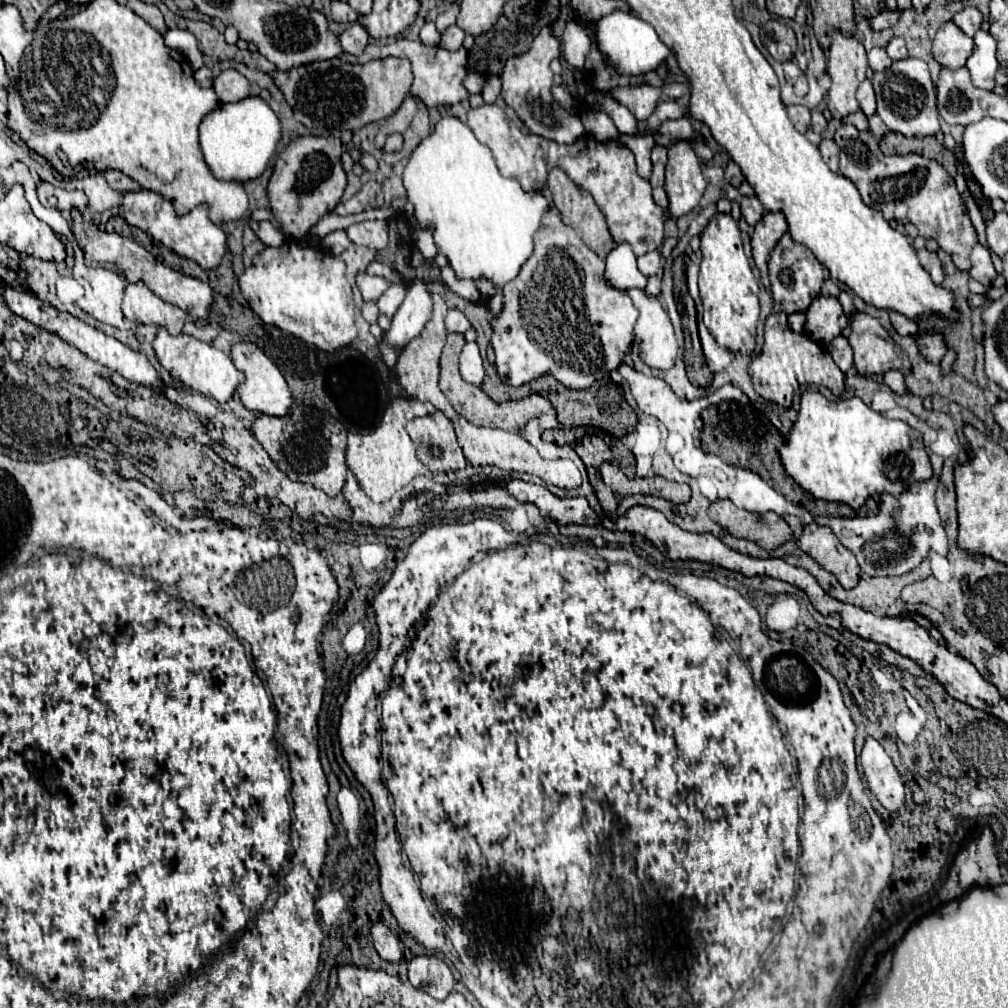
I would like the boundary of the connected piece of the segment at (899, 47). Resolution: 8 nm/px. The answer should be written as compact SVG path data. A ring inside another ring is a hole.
M893 37L889 41L889 45L885 47L887 55L893 59L893 61L899 61L899 59L905 59L907 57L907 47L905 47L905 41L901 37Z

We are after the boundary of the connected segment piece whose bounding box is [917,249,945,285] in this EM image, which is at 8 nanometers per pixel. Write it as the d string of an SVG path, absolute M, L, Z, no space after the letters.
M919 249L919 251L917 251L917 257L919 257L919 261L921 261L923 269L929 273L931 281L933 281L935 285L939 285L939 283L943 281L943 277L945 277L945 275L943 275L941 261L939 261L937 253L929 253L927 249Z

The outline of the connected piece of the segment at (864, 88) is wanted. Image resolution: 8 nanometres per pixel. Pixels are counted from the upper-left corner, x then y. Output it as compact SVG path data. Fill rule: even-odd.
M865 79L859 89L857 89L857 101L861 105L861 111L871 117L875 113L875 93L873 93L873 85L869 79Z

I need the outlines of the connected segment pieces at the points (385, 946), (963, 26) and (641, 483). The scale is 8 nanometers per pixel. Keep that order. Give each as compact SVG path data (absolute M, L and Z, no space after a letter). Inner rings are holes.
M381 921L372 925L371 937L381 959L385 959L385 961L399 961L401 959L397 935L389 927L385 927Z
M969 5L963 7L963 9L953 17L953 23L955 23L965 35L969 35L969 37L973 37L973 35L979 31L981 21L983 21L981 11L979 11L977 7L969 7Z
M605 463L601 465L601 477L605 481L605 485L621 497L627 497L634 494L650 494L650 481L646 478L635 477L633 479L627 478L617 465Z

